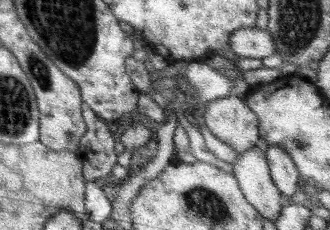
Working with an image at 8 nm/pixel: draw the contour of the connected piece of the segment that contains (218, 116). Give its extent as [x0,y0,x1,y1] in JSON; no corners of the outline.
[203,95,259,154]

